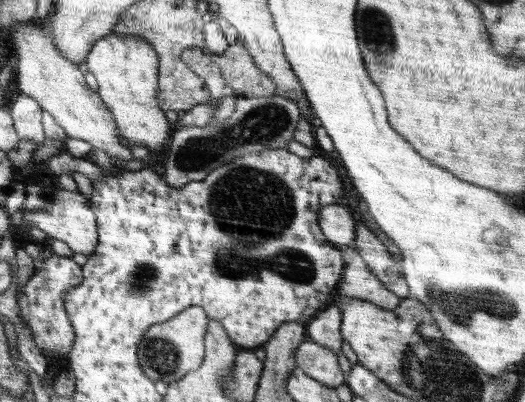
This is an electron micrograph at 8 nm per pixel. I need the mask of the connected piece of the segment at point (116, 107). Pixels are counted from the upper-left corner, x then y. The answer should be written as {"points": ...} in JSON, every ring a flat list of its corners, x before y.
{"points":[[115,29,94,43,85,62,88,72,98,82,100,99,110,110,120,136,130,145,145,146,150,153,164,156,164,149,175,129,156,102,159,58,152,45,139,36,125,35]]}

